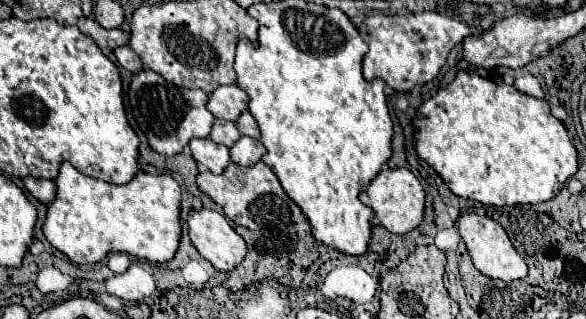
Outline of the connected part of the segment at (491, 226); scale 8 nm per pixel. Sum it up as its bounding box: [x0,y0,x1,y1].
[457,213,529,281]

